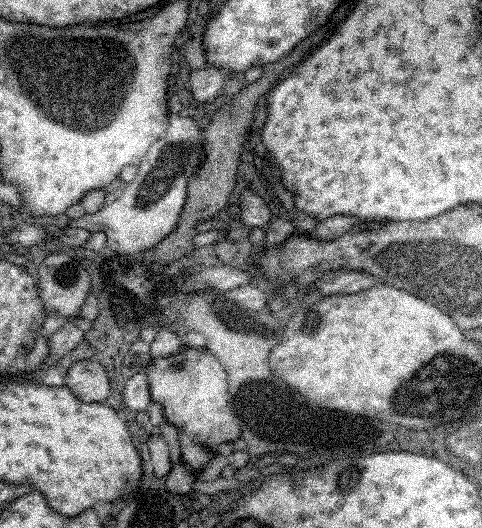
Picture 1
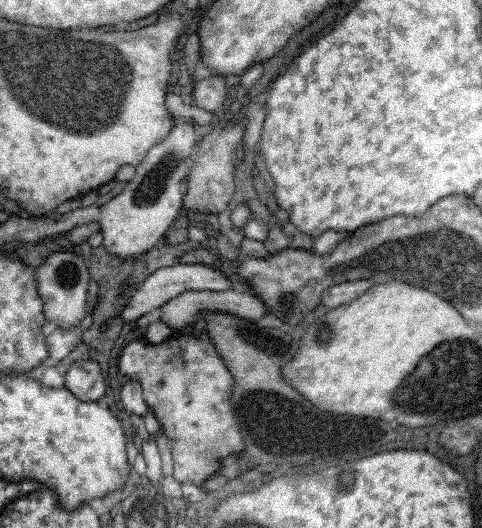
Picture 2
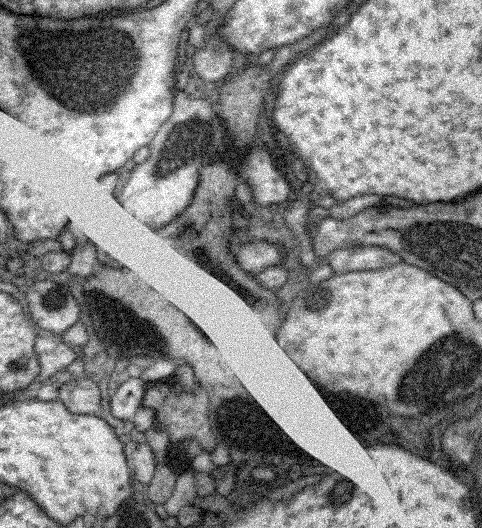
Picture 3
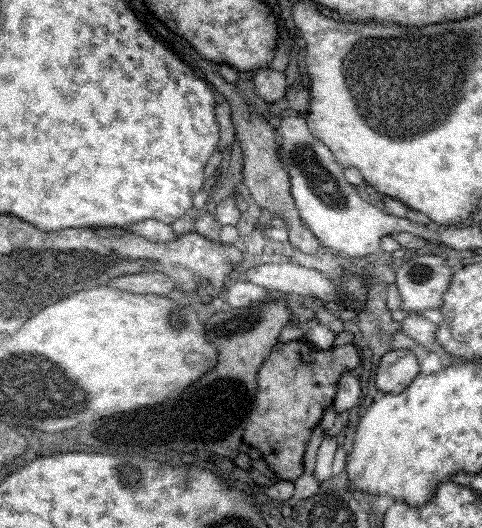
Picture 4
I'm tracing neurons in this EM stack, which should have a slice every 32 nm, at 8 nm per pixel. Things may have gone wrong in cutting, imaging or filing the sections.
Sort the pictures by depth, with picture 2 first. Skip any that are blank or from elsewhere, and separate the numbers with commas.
2, 4, 1, 3

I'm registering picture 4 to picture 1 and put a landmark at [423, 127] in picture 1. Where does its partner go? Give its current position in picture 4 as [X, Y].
[51, 133]

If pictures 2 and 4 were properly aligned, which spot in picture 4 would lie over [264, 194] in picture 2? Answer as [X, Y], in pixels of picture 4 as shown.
[216, 180]

